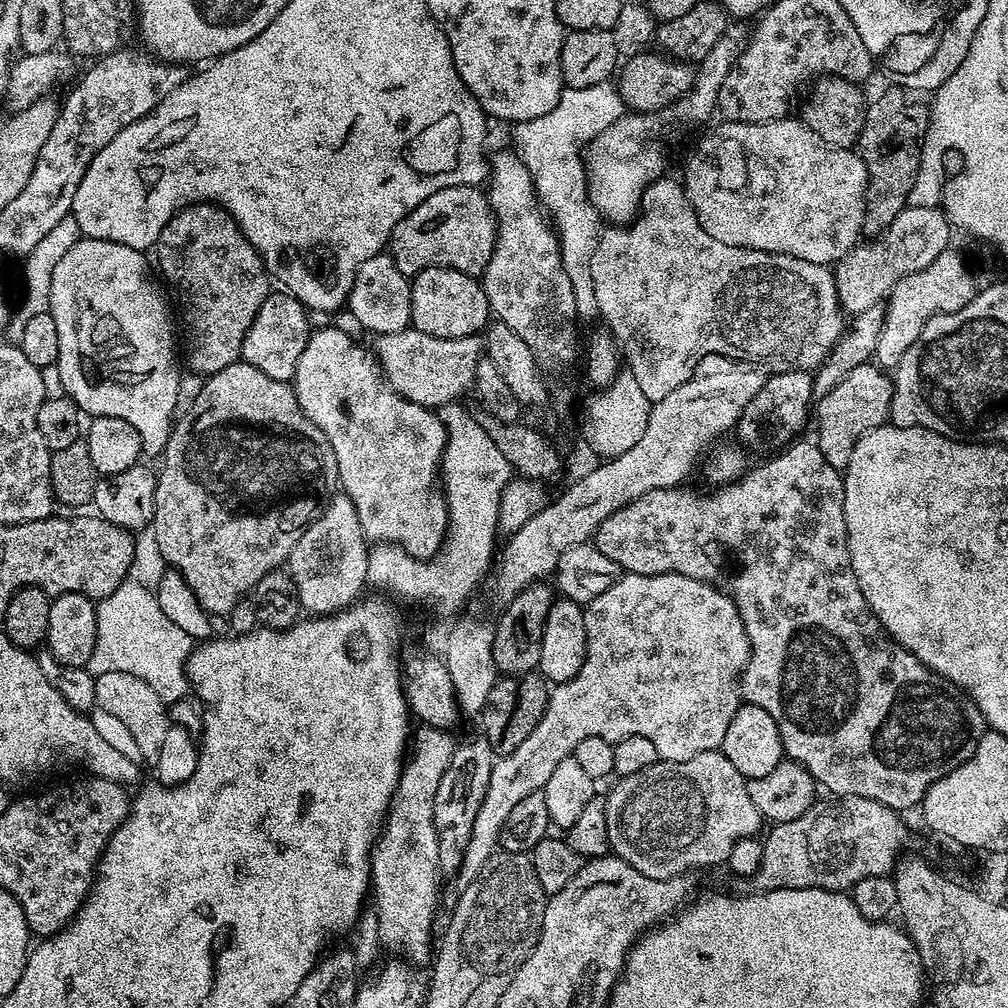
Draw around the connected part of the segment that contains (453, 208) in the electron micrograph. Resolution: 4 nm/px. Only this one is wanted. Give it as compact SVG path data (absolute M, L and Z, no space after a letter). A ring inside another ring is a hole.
M463 184L430 194L392 232L392 261L409 278L427 268L453 268L467 276L483 277L496 248L496 216L479 187Z

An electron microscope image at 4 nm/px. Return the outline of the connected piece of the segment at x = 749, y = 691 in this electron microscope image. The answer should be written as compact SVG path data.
M797 439L783 450L777 451L771 458L765 459L768 461L761 468L753 467L741 476L737 483L717 487L712 493L686 488L688 486L654 489L602 521L600 528L595 532L594 543L598 550L602 550L602 554L606 554L606 558L614 558L614 562L619 564L625 573L637 572L657 576L673 572L695 580L705 580L731 596L746 626L748 641L752 646L748 665L744 667L744 674L740 677L743 699L754 706L762 706L762 710L766 710L770 718L776 720L785 757L801 764L815 778L821 789L829 788L833 792L831 795L836 798L870 798L882 802L887 808L897 810L912 808L915 804L917 807L930 790L930 786L938 782L938 778L962 766L962 762L969 760L974 750L978 750L978 742L986 731L984 715L976 709L976 704L968 697L968 693L963 692L957 684L932 672L914 653L897 644L872 613L858 586L858 578L850 562L844 517L844 478L841 469L830 466L830 462L822 458L822 450L815 442L804 439Z

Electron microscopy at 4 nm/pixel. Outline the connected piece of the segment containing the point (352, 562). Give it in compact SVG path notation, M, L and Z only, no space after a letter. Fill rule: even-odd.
M343 494L333 495L324 505L324 512L308 529L298 542L288 559L286 568L297 588L301 609L313 617L333 616L335 612L342 612L351 604L361 599L363 588L368 584L368 554L370 541L362 530L362 522L358 510L354 508L352 499Z

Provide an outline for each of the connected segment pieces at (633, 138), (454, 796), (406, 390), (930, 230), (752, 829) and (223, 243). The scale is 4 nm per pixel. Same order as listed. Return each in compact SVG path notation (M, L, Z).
M729 23L717 45L698 63L695 69L696 81L692 84L692 89L672 107L664 109L663 112L625 114L618 122L602 130L602 134L598 134L588 145L588 196L597 212L609 225L624 226L635 220L650 185L665 175L664 139L668 136L668 128L674 127L675 124L680 128L696 128L699 124L706 123L712 112L714 116L722 82L726 82L726 74L730 74L741 50L748 44L749 29L744 29L740 24L743 23Z
M487 739L484 740L470 740L466 744L460 742L455 745L449 769L446 770L438 789L434 820L439 829L440 867L445 873L446 871L452 874L459 873L464 851L471 840L471 831L474 830L474 820L478 817L480 803L486 798L490 786L494 748Z
M411 326L398 334L381 336L375 342L374 355L389 386L405 400L433 410L459 401L459 396L475 385L476 371L485 355L485 341L479 335L434 338Z
M941 207L903 208L879 237L857 244L836 262L833 276L841 309L853 316L881 303L903 277L925 269L949 249L950 230L951 221Z
M723 751L698 754L698 758L677 764L657 762L643 773L640 782L620 808L618 840L624 843L623 859L650 878L669 880L671 876L688 874L691 868L723 865L730 858L730 850L734 850L734 842L759 833L762 817L758 806L750 802L748 781L741 772L734 770L734 762L726 759Z
M192 204L170 218L170 222L155 242L155 252L159 275L166 281L174 296L176 291L176 296L180 299L178 312L179 315L180 312L184 315L184 332L188 335L189 366L194 371L201 372L201 377L207 378L218 370L237 363L241 359L240 351L246 334L262 302L270 294L270 287L268 288L270 277L268 269L264 267L264 259L244 237L236 219L218 204Z

